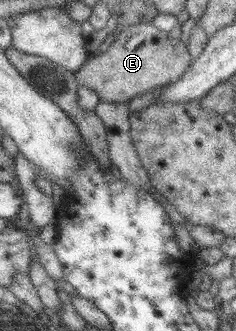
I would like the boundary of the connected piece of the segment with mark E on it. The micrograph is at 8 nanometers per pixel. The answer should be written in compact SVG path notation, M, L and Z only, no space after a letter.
M132 23L120 30L106 51L88 56L86 81L82 83L98 94L100 102L122 103L130 101L138 93L146 93L154 87L178 80L190 62L183 38L168 40L166 32L152 23Z

